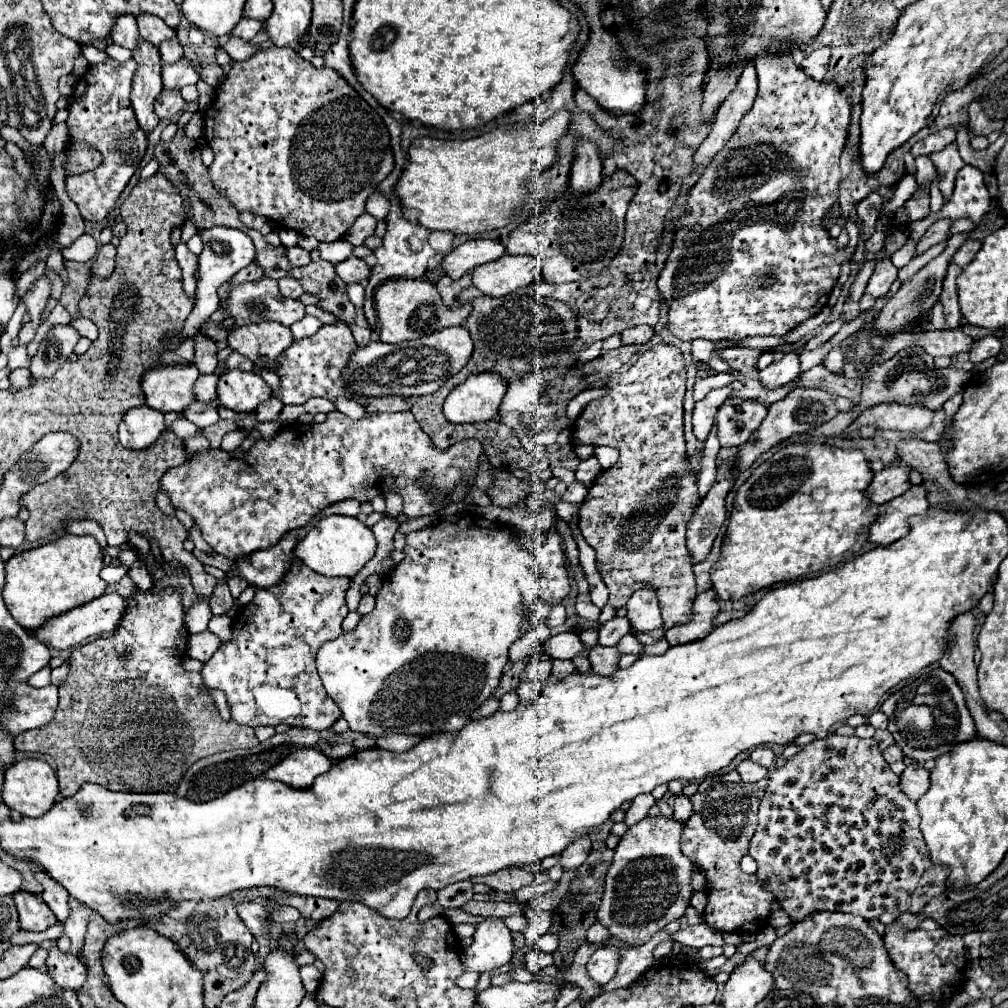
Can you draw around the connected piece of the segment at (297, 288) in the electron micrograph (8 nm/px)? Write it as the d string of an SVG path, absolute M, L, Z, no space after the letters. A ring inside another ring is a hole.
M290 276L280 278L278 284L280 284L280 294L284 298L300 298L304 294L304 290L302 290L302 286L300 286L300 282L296 278L290 278Z

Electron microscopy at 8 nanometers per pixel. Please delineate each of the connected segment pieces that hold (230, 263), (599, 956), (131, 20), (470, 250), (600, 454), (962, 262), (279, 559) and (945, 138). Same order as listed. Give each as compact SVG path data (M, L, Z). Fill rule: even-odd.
M212 226L206 228L204 232L198 232L202 242L204 242L204 250L200 254L200 276L198 276L198 284L196 284L196 302L194 308L190 312L190 316L184 322L184 328L180 332L168 332L168 336L164 336L164 340L186 340L192 338L200 326L214 314L214 310L218 310L218 302L214 302L214 296L220 288L220 284L228 282L236 272L240 272L242 268L246 268L250 262L254 262L254 244L252 240L234 228L226 228L226 226Z
M604 946L604 948L598 948L590 962L588 962L588 974L592 976L594 982L598 982L600 986L610 982L618 970L618 962L620 962L620 954L622 950L620 948L614 948L614 946Z
M116 16L116 24L112 26L112 40L128 50L132 50L138 42L140 34L138 34L138 24L134 16Z
M474 238L474 240L466 240L464 244L456 246L442 260L442 268L450 278L458 280L462 274L472 272L480 264L498 260L500 256L504 256L504 244L500 240Z
M598 446L598 448L594 448L594 452L596 452L596 458L598 458L598 462L600 462L600 468L602 468L602 470L612 468L612 466L618 462L618 456L620 456L618 448L608 450L608 448L604 448L604 446Z
M968 238L968 240L960 246L960 250L954 254L954 258L952 258L952 260L954 260L960 268L964 268L964 266L966 266L974 256L976 256L976 252L980 250L980 246L982 246L982 244L980 244L978 240Z
M304 528L288 532L276 546L268 550L252 552L252 556L246 556L242 560L236 560L236 572L228 576L240 576L254 588L272 588L282 578L284 572L290 568L294 556L292 548L306 536L308 532Z
M944 128L944 130L940 130L940 132L930 134L926 140L914 144L912 156L914 156L914 158L918 158L918 156L930 156L930 154L934 154L934 152L940 152L944 146L952 144L954 140L956 140L956 130Z

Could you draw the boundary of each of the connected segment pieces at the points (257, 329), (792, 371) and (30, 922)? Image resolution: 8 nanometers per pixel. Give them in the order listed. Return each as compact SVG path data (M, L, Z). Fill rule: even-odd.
M260 322L246 324L230 332L228 346L242 356L250 358L260 368L276 368L276 358L292 344L292 332L284 324L276 322Z
M790 352L790 354L784 354L784 358L772 362L770 366L766 366L758 378L760 378L760 384L768 390L774 390L774 388L780 388L784 384L788 384L790 380L794 380L800 372L800 360L798 360L798 354Z
M18 890L12 898L14 898L14 904L18 908L20 930L24 930L24 932L42 932L42 930L48 930L52 924L58 922L54 912L46 906L46 902L40 896Z

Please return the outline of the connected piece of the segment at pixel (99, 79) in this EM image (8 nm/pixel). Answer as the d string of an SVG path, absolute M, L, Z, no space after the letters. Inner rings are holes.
M106 60L94 70L86 70L72 94L70 100L70 116L66 120L70 138L76 142L88 142L92 144L102 156L104 164L98 166L92 172L86 172L82 176L68 176L66 178L66 192L76 202L80 214L84 220L90 222L102 222L114 208L118 196L130 182L132 174L138 170L138 164L148 148L148 136L146 132L136 124L136 116L132 112L130 102L130 82L136 72L138 64L136 60L128 62L116 62Z

